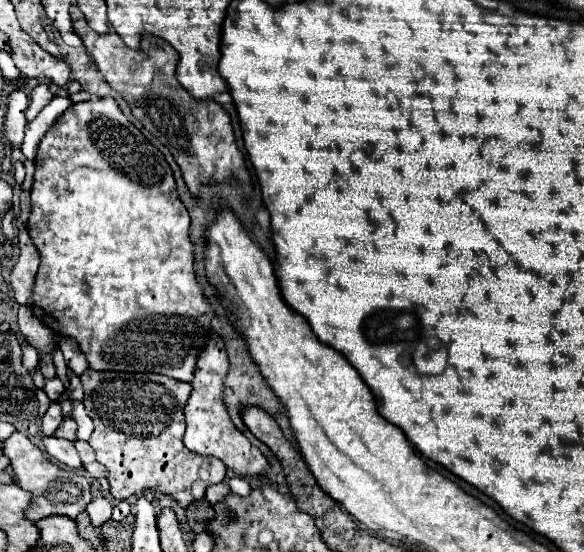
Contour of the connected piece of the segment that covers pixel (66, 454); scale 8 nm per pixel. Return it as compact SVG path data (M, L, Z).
M42 435L43 446L47 450L47 454L55 460L55 462L61 462L69 468L79 468L81 466L81 460L77 456L77 450L73 446L73 442L65 440L65 438L55 438L55 436Z

